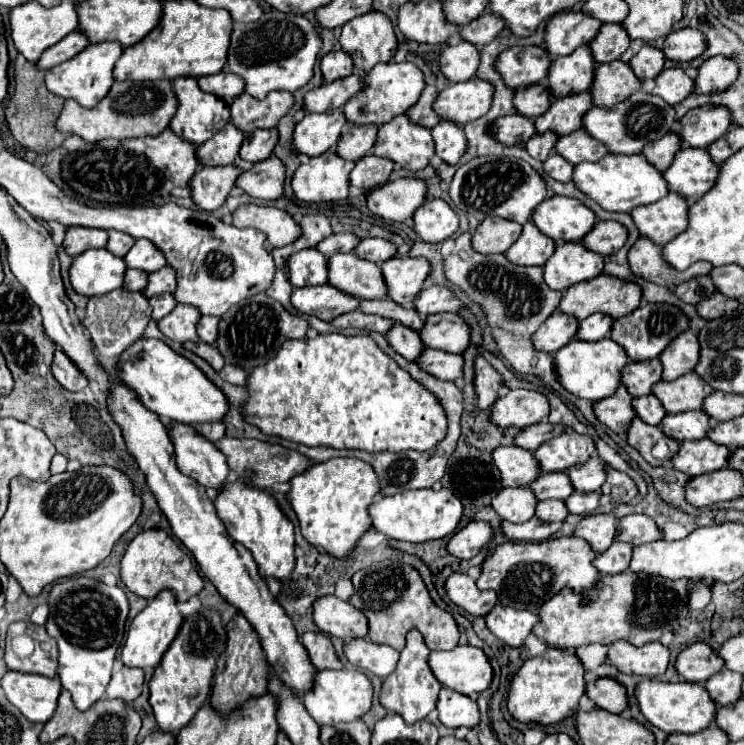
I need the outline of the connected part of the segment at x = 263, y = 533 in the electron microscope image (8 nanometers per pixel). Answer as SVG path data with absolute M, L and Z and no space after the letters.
M232 480L232 484L228 484L228 492L224 492L224 496L218 496L214 500L214 504L216 504L216 512L218 512L220 520L224 522L230 538L244 544L252 552L262 580L276 578L276 580L284 582L292 576L294 562L296 562L296 558L294 558L294 526L282 514L282 510L278 508L276 500L270 494L266 494L264 490L258 490L258 488L248 488L248 484L244 484L244 480Z

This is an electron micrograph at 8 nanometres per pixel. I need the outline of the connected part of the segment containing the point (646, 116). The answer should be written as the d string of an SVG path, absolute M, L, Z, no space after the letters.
M634 94L612 108L590 108L584 118L584 130L602 142L610 154L638 154L644 144L662 138L674 124L674 108L652 94Z

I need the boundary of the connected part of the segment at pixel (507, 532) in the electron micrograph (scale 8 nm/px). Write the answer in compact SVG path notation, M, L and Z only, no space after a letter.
M528 520L524 524L514 522L502 522L502 534L512 542L540 542L550 538L554 532L558 532L562 522L556 524L544 524L542 520Z

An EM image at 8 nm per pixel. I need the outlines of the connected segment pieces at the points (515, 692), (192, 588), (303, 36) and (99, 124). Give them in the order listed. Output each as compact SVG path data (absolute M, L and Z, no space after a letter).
M548 648L544 656L528 658L514 674L506 698L506 710L522 724L556 724L572 716L578 700L584 694L584 668L576 654L566 654L560 648Z
M160 528L144 530L140 532L128 546L124 558L122 558L122 570L120 570L122 582L130 592L134 592L140 598L154 598L160 590L170 590L178 602L186 602L194 594L198 594L204 586L202 576L192 566L192 560L186 552L178 548L178 544Z
M268 10L252 24L234 24L226 66L246 82L244 92L262 100L272 90L294 92L302 88L314 74L320 46L322 42L314 26L304 16Z
M154 80L154 82L114 82L108 96L96 104L96 108L80 108L74 100L66 100L64 108L56 120L60 132L76 134L86 142L100 142L104 138L140 138L156 136L166 130L172 116L176 114L178 104L172 92L172 82Z

